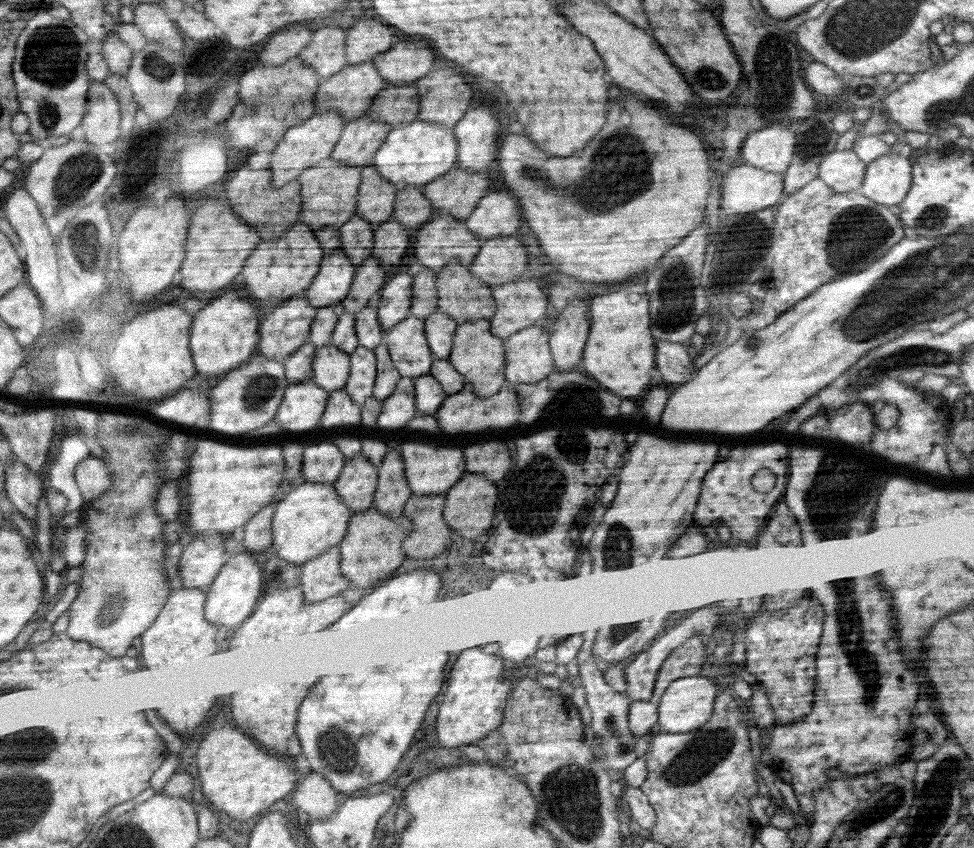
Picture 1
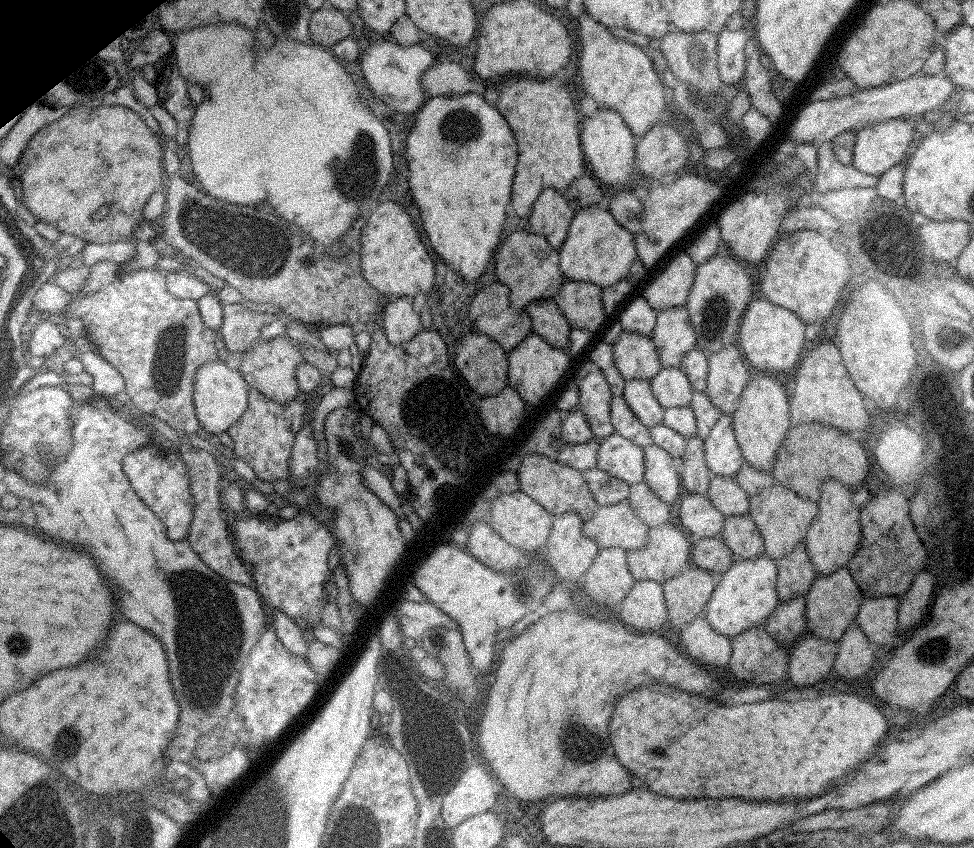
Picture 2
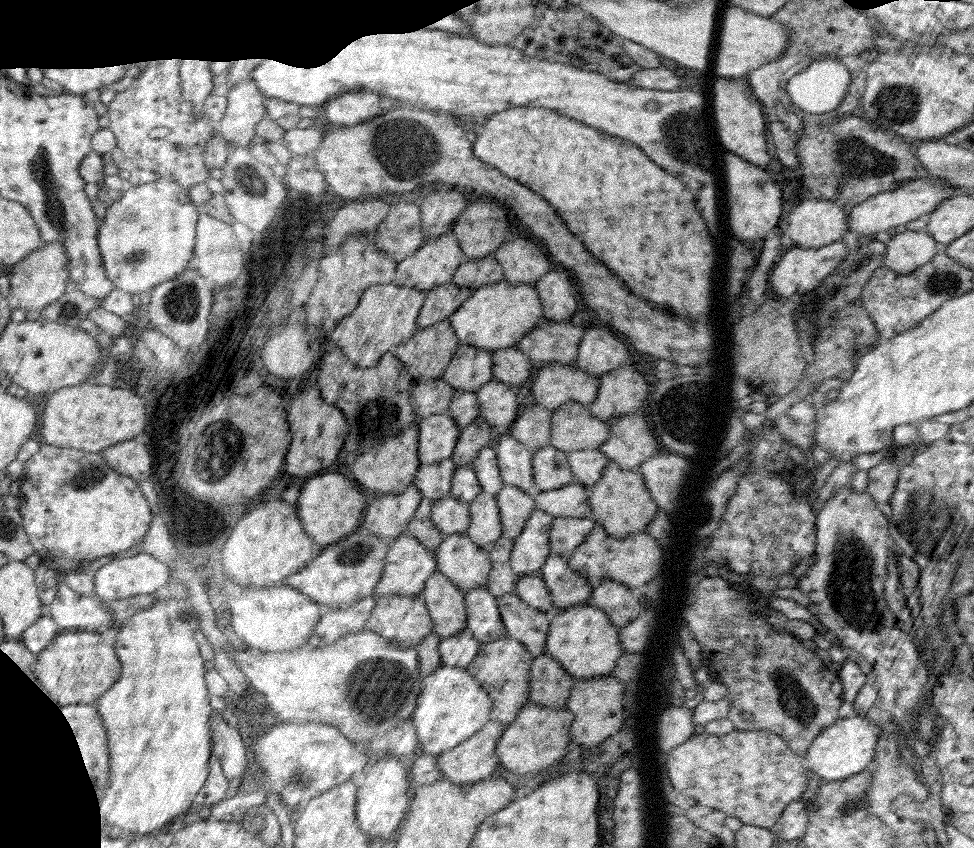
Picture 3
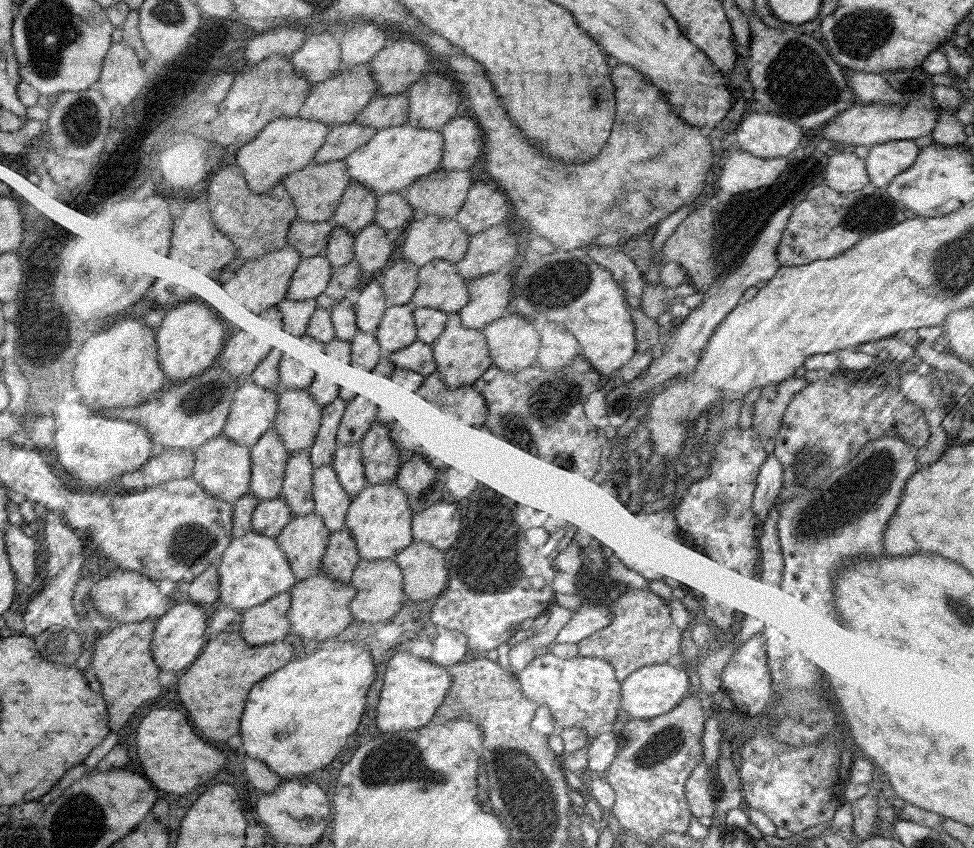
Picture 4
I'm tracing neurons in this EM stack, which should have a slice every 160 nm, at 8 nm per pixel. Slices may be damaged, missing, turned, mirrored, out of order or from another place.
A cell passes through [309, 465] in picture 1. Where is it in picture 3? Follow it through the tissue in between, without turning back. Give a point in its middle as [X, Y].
[459, 650]

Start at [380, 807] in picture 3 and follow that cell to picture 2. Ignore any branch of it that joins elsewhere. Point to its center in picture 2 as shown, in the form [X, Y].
[607, 144]

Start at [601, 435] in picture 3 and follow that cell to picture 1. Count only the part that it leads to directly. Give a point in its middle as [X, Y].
[460, 294]

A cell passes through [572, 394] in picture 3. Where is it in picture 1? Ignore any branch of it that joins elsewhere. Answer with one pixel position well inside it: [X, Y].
[444, 239]

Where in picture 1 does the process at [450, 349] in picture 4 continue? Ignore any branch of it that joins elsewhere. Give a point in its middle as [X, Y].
[476, 354]

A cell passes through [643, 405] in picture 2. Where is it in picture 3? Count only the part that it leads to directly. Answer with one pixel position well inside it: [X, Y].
[486, 530]

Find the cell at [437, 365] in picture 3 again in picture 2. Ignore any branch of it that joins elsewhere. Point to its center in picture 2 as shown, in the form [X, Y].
[780, 516]

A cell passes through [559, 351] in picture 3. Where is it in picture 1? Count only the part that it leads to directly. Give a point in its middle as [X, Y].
[457, 193]

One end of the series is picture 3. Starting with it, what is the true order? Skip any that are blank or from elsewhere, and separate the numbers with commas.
3, 4, 2, 1

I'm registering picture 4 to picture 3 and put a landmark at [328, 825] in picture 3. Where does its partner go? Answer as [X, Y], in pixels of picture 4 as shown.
[120, 666]

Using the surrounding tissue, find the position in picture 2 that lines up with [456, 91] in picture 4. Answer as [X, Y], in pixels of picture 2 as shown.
[743, 663]

